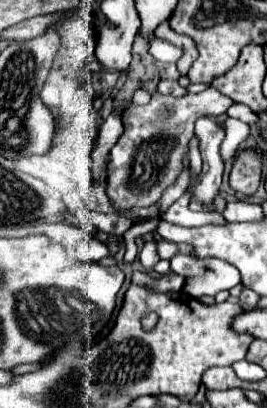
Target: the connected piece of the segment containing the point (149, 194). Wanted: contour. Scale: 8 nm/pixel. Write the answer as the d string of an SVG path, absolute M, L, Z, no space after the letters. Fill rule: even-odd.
M208 87L198 95L184 95L180 99L154 93L150 105L134 105L128 101L120 113L124 133L111 149L106 163L106 193L118 211L122 213L134 207L150 207L152 203L158 203L158 197L162 197L166 187L174 185L182 173L183 160L185 157L188 159L188 145L194 135L194 119L198 119L198 115L224 115L230 105L232 99L218 93L214 87ZM137 151L146 151L146 157L152 159L150 167L142 167L142 175L134 175L131 168ZM166 151L171 151L170 155L166 155Z

